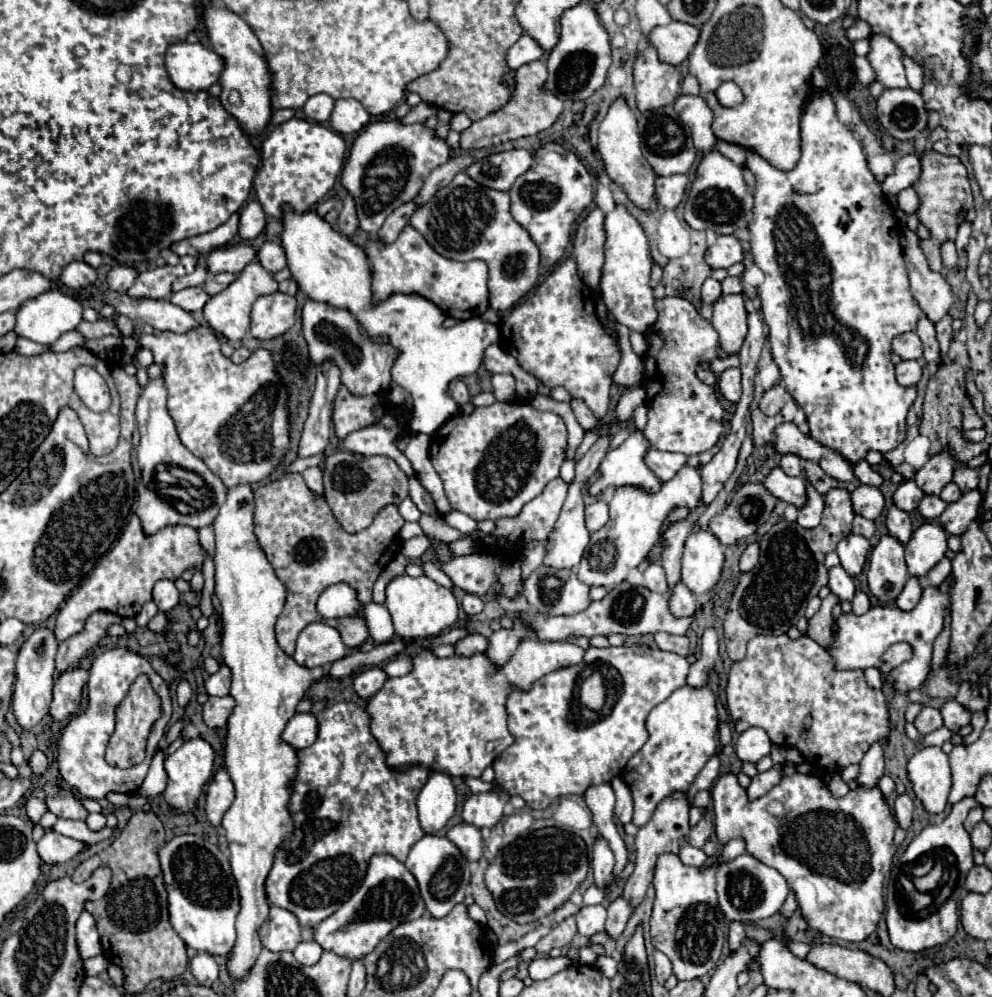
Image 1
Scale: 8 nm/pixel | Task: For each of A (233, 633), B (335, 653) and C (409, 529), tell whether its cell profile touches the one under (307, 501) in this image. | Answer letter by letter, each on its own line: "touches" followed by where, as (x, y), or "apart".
A: touches (276, 576)
B: touches (300, 632)
C: touches (398, 532)

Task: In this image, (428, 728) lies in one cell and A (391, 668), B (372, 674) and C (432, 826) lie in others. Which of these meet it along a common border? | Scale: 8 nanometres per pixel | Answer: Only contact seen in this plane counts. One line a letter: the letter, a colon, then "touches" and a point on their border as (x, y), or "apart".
A: touches (406, 673)
B: touches (379, 688)
C: touches (444, 772)

